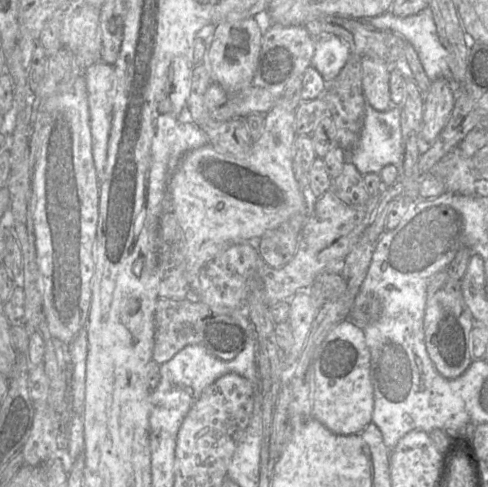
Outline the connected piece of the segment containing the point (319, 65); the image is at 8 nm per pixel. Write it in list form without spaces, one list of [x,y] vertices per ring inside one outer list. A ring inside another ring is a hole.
[[[323,36],[316,39],[311,66],[317,69],[329,84],[336,79],[351,57],[350,45],[338,36]]]

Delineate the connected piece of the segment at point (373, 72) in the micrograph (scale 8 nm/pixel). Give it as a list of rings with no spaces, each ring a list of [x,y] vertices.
[[[363,57],[363,93],[366,101],[381,112],[389,110],[392,105],[389,88],[391,68],[382,60]]]

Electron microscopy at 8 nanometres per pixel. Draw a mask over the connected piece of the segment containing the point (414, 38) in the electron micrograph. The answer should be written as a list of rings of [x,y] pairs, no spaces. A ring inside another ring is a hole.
[[[429,8],[405,18],[397,17],[388,11],[368,19],[367,23],[376,30],[398,34],[409,42],[414,47],[431,82],[445,77],[453,83],[448,65],[448,52],[439,40]]]

